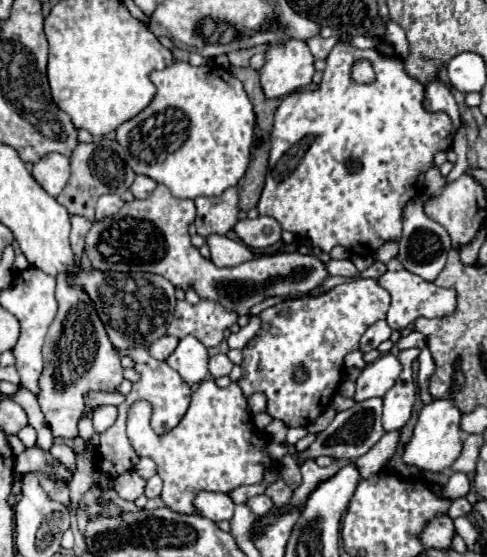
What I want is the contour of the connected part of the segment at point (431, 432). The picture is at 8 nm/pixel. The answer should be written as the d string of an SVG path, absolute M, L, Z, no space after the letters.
M452 397L434 399L432 403L424 405L418 415L418 423L414 427L412 441L406 445L402 459L408 465L414 465L414 467L426 469L426 471L434 471L434 473L440 473L442 469L450 467L462 453L460 419L462 419L462 413L456 407L456 401Z

